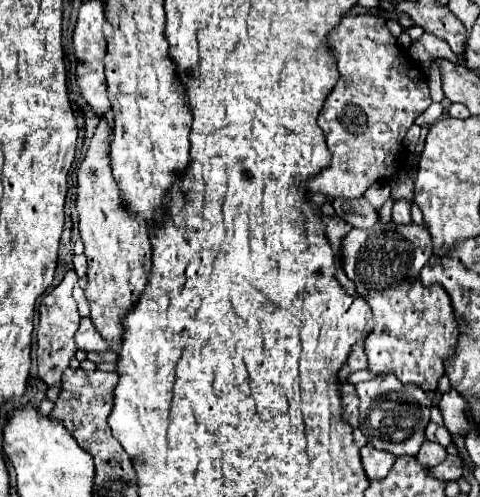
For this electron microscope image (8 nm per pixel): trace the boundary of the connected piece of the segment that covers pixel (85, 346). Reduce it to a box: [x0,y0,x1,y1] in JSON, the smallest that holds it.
[75,318,109,352]

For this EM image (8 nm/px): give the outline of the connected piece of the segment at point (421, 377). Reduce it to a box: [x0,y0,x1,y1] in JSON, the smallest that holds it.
[341,222,459,390]

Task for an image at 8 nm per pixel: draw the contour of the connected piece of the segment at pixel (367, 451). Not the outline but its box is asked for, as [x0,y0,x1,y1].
[361,444,395,480]

